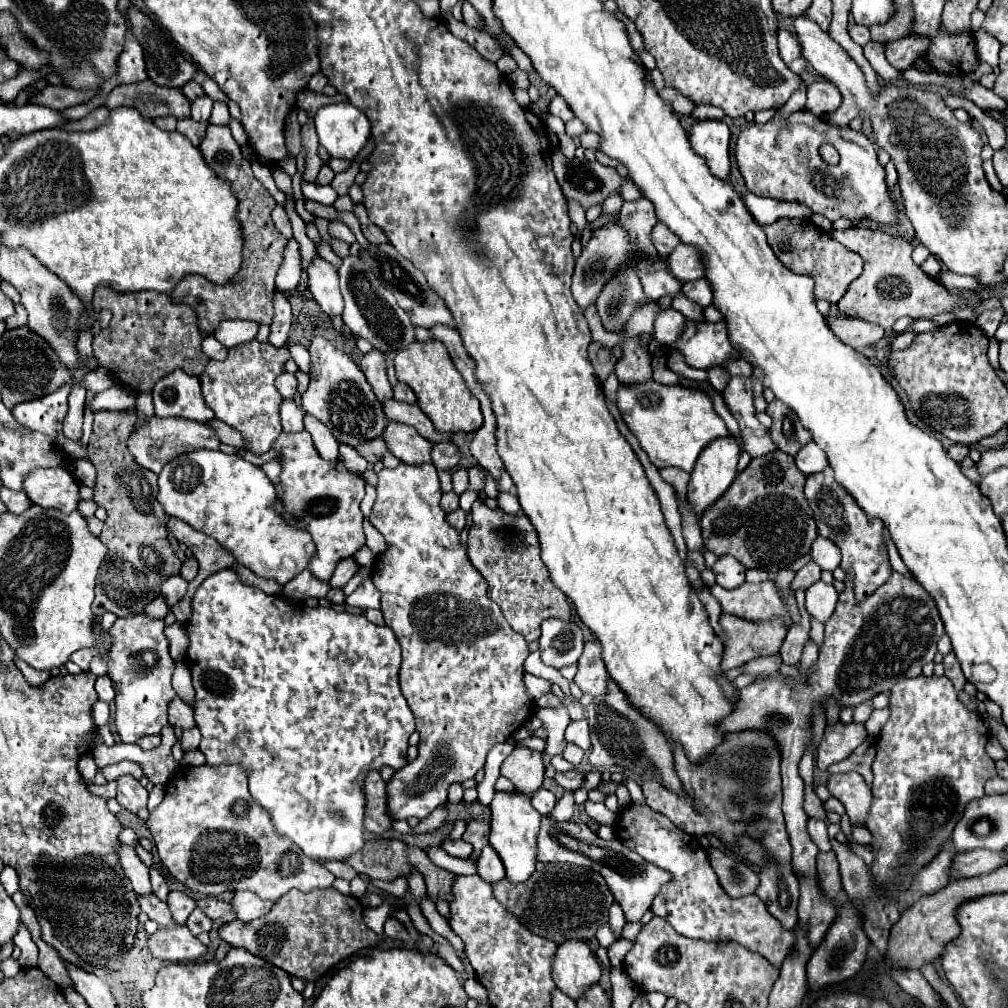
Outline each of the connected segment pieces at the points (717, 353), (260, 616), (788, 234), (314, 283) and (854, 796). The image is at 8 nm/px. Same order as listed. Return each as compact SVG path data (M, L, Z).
M685 322L683 336L675 344L671 344L671 348L685 354L689 366L701 370L719 366L729 356L737 356L729 344L725 322L717 324Z
M229 568L211 574L211 576L197 588L197 592L195 592L195 596L193 596L193 612L191 612L189 622L185 624L185 630L187 630L187 636L189 636L187 664L189 664L189 670L191 670L191 674L193 674L193 688L195 688L195 722L197 722L197 726L199 726L199 730L201 730L201 736L203 736L203 740L201 740L201 744L199 744L199 750L205 754L207 764L211 764L211 766L221 766L221 764L239 764L239 766L243 766L245 772L247 772L247 778L249 778L249 792L251 792L251 796L255 798L255 802L257 802L261 808L265 808L265 810L269 812L271 822L273 822L273 826L277 828L277 834L291 838L309 858L313 858L313 860L343 860L343 858L355 854L355 852L363 846L363 842L365 842L365 840L363 840L363 808L365 808L363 780L365 780L365 774L367 774L369 770L379 770L381 766L391 766L393 770L401 770L401 768L407 764L409 737L416 730L415 718L413 714L411 714L407 702L405 702L405 696L401 694L401 688L399 688L399 678L397 678L397 674L399 674L399 666L401 666L401 646L399 646L399 642L397 642L393 630L391 630L389 626L371 624L371 622L369 622L365 616L361 616L361 614L337 612L337 610L333 610L333 608L323 608L323 606L309 608L309 606L305 606L305 604L301 604L301 602L289 602L289 600L283 598L283 596L269 596L269 594L265 594L263 590L259 590L259 588L255 588L255 586L243 584L243 582L239 580L237 572L235 572L235 570L229 570Z
M781 218L765 226L767 242L773 248L775 256L795 274L807 274L815 280L815 298L825 298L831 304L837 304L839 298L847 292L849 284L861 276L863 258L841 246L831 234L817 228L811 220L805 218Z
M315 256L307 266L309 276L309 290L313 298L319 302L321 310L329 316L343 312L343 298L339 290L339 278L337 268L323 260L321 256Z
M857 772L833 774L829 777L827 787L835 798L845 804L851 822L865 824L871 804L871 788Z

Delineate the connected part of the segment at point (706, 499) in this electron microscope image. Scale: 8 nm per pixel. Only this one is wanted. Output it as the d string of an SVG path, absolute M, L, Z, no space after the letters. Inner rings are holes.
M731 434L729 438L717 438L717 442L705 446L701 458L695 462L687 490L687 500L697 514L707 510L731 486L737 476L739 454L739 442Z

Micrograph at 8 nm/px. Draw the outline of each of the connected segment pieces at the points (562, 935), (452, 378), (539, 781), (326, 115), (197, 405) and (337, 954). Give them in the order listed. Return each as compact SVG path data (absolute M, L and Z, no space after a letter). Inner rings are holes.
M545 864L529 876L529 882L521 886L511 884L507 878L493 886L495 898L513 912L531 932L561 944L569 938L591 940L599 926L609 920L609 906L613 904L613 894L601 874L593 870L559 870L559 864Z
M413 342L413 346L407 346L407 350L399 350L395 354L395 372L399 382L413 388L419 408L431 418L439 432L475 432L483 424L479 400L469 394L461 372L453 366L453 360L441 342Z
M515 746L511 756L505 758L501 774L513 782L513 786L525 794L533 794L543 786L545 764L543 752L531 750L527 746Z
M349 102L321 106L315 114L315 126L317 126L317 134L319 134L319 144L327 148L331 158L353 160L357 156L357 152L365 146L365 142L369 140L369 134L371 134L367 116Z
M173 370L155 384L153 404L155 414L161 418L183 416L195 422L207 422L215 416L203 402L199 378L185 374L183 370Z
M335 888L313 890L309 894L291 890L275 902L271 912L253 922L229 922L223 924L219 936L233 948L245 948L255 956L267 960L273 966L283 968L289 976L297 976L305 982L315 982L323 972L341 962L343 958L375 946L381 938L363 924L363 906L355 898L347 898Z

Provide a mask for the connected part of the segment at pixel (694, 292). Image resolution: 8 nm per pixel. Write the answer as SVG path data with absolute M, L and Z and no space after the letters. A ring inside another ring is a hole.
M699 278L699 280L693 280L693 282L685 282L683 284L683 294L691 302L701 304L703 308L709 306L711 300L713 300L713 292L711 292L711 288L709 288L709 284L707 284L705 278Z

